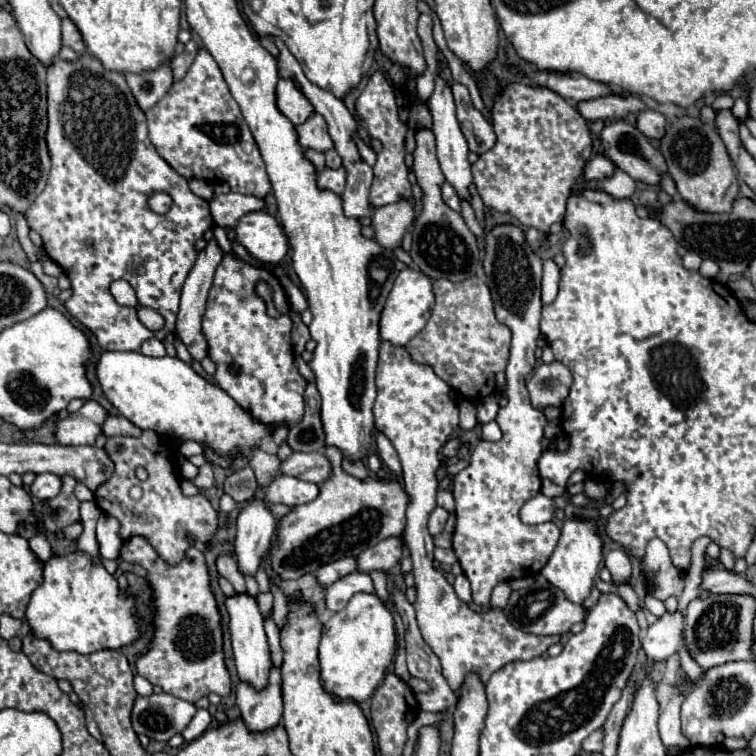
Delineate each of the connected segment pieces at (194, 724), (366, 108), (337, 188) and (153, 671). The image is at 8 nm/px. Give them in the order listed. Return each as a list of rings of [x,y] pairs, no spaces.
[[[197,710],[197,714],[195,714],[193,720],[191,720],[191,724],[183,730],[183,738],[185,738],[187,742],[195,740],[197,736],[201,736],[201,734],[207,730],[209,722],[211,722],[211,714],[209,714],[209,710]]]
[[[375,72],[367,86],[363,88],[361,96],[357,98],[357,132],[363,140],[369,142],[369,136],[375,136],[383,142],[383,150],[377,152],[377,164],[373,166],[375,178],[371,186],[369,200],[375,208],[397,202],[399,198],[411,198],[411,184],[407,180],[407,166],[405,166],[405,124],[399,122],[397,116],[397,104],[393,86],[389,84],[387,76],[383,72]]]
[[[341,166],[341,168],[325,168],[325,170],[319,174],[319,178],[317,178],[319,188],[329,188],[329,190],[333,190],[333,192],[337,192],[337,194],[343,192],[345,180],[347,180],[347,170],[345,170],[345,166]]]
[[[131,536],[123,542],[119,556],[147,570],[147,582],[153,588],[153,604],[157,608],[155,638],[151,650],[139,656],[137,672],[153,686],[161,686],[163,692],[193,704],[209,692],[227,696],[231,692],[231,678],[223,664],[221,616],[211,594],[203,554],[197,548],[189,548],[179,564],[167,564],[147,538]]]

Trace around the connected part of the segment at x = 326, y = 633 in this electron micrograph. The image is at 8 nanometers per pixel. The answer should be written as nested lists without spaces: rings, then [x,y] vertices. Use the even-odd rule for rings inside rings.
[[[359,592],[341,612],[335,612],[323,628],[319,646],[321,682],[327,692],[339,698],[353,698],[355,702],[363,702],[383,682],[395,652],[397,636],[389,604],[383,602],[377,594]]]

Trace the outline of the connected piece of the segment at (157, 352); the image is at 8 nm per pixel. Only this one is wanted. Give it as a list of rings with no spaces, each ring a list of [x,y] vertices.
[[[151,338],[151,340],[143,342],[141,352],[143,352],[145,356],[165,356],[165,346],[163,346],[163,342],[161,342],[161,340]]]

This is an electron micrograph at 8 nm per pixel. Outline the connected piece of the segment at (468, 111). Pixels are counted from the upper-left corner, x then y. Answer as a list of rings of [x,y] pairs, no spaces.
[[[453,84],[453,96],[457,104],[457,120],[461,124],[461,132],[469,144],[469,150],[475,154],[487,152],[491,146],[495,146],[495,132],[491,124],[485,120],[485,116],[473,106],[467,86]]]

